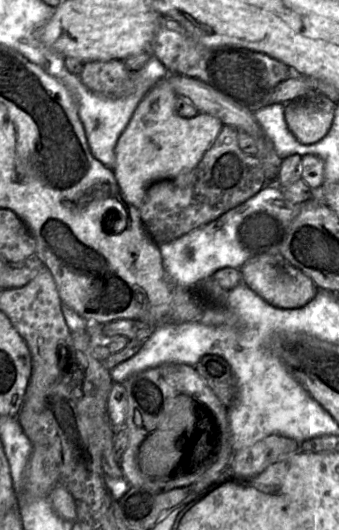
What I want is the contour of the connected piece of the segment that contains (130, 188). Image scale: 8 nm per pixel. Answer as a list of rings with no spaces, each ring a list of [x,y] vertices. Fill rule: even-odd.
[[[168,75],[160,80],[142,99],[115,147],[116,160],[112,168],[114,176],[125,200],[138,209],[151,185],[162,180],[173,179],[196,167],[224,126],[217,117],[202,112],[191,118],[179,116],[175,110],[178,95],[169,78]]]

